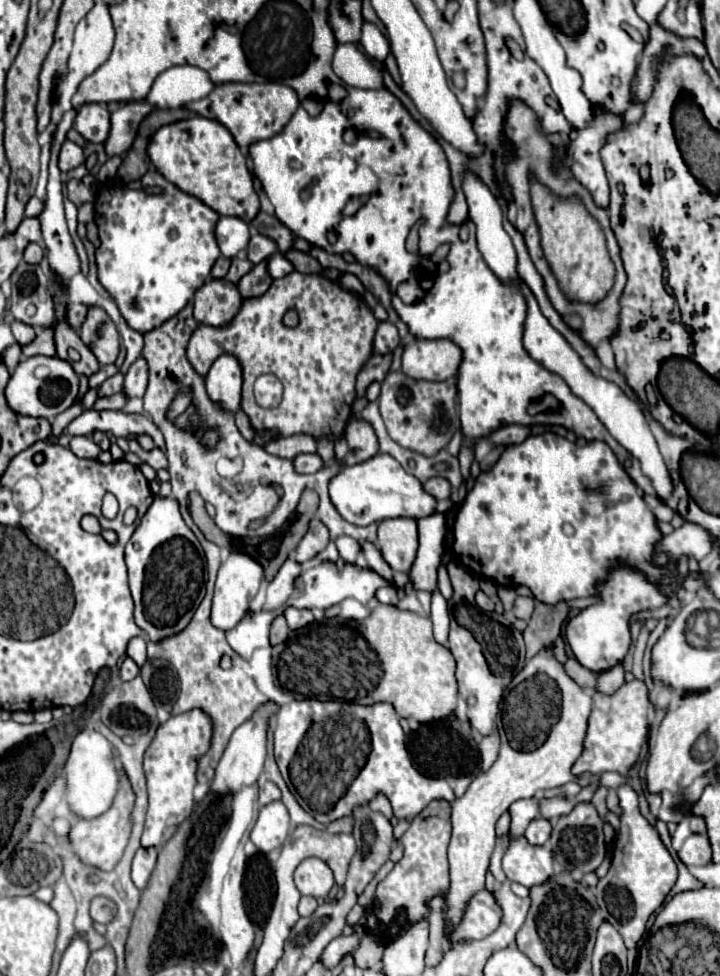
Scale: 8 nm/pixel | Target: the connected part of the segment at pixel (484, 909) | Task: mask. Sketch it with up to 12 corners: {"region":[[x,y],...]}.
{"region":[[488,891],[470,901],[450,941],[482,939],[502,913]]}

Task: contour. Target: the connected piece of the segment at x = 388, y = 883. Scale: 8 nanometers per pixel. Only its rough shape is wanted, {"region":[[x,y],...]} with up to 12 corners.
{"region":[[430,803],[400,839],[403,857],[378,883],[382,925],[408,923],[448,887],[450,803]]}

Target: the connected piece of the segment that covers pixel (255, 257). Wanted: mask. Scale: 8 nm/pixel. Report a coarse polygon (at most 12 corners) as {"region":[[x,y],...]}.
{"region":[[264,235],[248,243],[248,259],[258,265],[276,251],[276,243]]}

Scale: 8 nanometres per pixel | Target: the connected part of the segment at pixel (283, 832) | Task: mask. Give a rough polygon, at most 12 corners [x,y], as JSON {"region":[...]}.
{"region":[[282,801],[260,809],[250,839],[270,853],[290,833]]}

